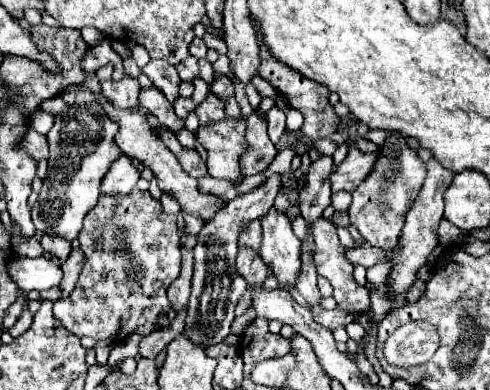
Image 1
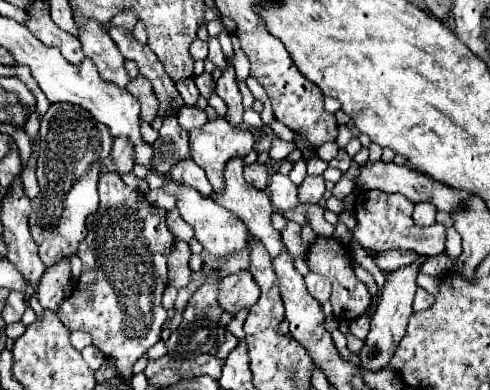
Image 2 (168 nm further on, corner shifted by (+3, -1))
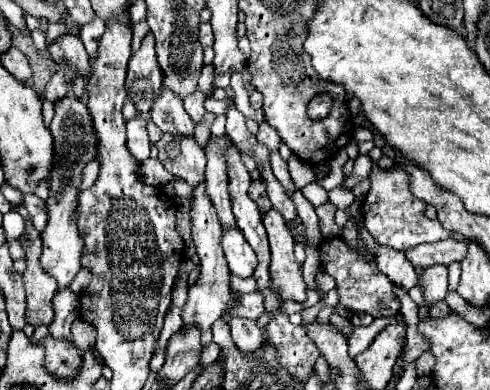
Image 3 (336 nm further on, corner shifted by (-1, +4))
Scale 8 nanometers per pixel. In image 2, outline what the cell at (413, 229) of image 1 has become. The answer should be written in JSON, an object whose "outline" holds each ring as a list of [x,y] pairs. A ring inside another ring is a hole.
{"outline":[[[419,263],[397,269],[385,281],[385,289],[383,289],[379,307],[377,307],[377,311],[373,315],[369,335],[365,339],[365,345],[359,351],[359,359],[361,359],[363,369],[369,369],[369,371],[385,369],[387,361],[391,361],[391,353],[395,353],[395,345],[403,339],[403,333],[407,329],[407,321],[409,321],[409,317],[413,313],[413,297],[415,297],[415,291],[417,291],[417,283],[415,283],[417,267],[419,267]]]}

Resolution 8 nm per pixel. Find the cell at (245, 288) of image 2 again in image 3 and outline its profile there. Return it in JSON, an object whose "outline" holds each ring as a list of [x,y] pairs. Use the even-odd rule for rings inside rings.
{"outline":[[[247,292],[247,294],[239,294],[237,304],[231,308],[231,316],[241,316],[241,318],[251,318],[257,320],[261,314],[265,312],[263,308],[263,296],[259,292]]]}

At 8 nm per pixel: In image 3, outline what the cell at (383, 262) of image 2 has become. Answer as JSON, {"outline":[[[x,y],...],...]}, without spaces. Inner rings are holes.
{"outline":[[[447,238],[447,240],[433,242],[433,244],[419,244],[411,250],[407,250],[405,256],[413,266],[423,266],[423,268],[429,268],[433,264],[447,266],[449,262],[461,262],[463,260],[465,242],[457,242],[453,238]]]}

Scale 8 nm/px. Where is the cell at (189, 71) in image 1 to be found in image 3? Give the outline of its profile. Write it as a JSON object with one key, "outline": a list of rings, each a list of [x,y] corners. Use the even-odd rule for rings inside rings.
{"outline":[[[195,90],[193,94],[189,94],[189,96],[183,100],[185,110],[187,110],[187,114],[191,116],[191,120],[193,120],[193,122],[199,122],[199,120],[201,120],[201,116],[205,114],[203,102],[205,102],[205,94],[203,94],[201,90]]]}

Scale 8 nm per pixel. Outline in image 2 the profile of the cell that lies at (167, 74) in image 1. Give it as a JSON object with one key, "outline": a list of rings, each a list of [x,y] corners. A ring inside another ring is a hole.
{"outline":[[[167,115],[163,119],[163,127],[159,129],[159,139],[153,143],[153,149],[155,149],[155,171],[159,175],[169,173],[175,163],[191,155],[189,133],[179,127],[175,115]]]}

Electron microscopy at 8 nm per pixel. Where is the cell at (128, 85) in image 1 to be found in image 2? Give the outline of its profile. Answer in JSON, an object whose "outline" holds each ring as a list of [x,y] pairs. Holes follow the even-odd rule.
{"outline":[[[87,21],[87,25],[79,25],[77,31],[79,31],[77,39],[83,45],[83,53],[95,61],[101,79],[125,87],[131,81],[123,67],[125,59],[119,53],[113,39],[105,33],[103,25],[99,21]]]}

